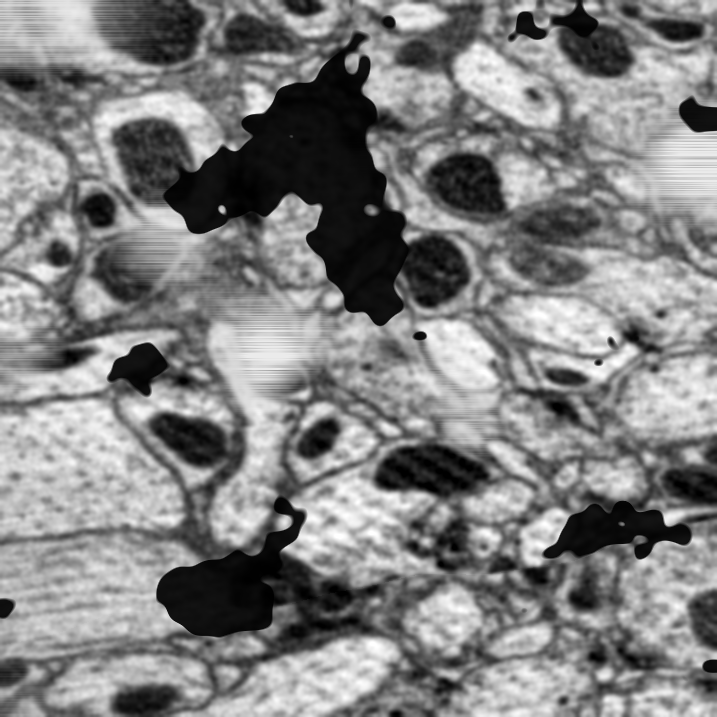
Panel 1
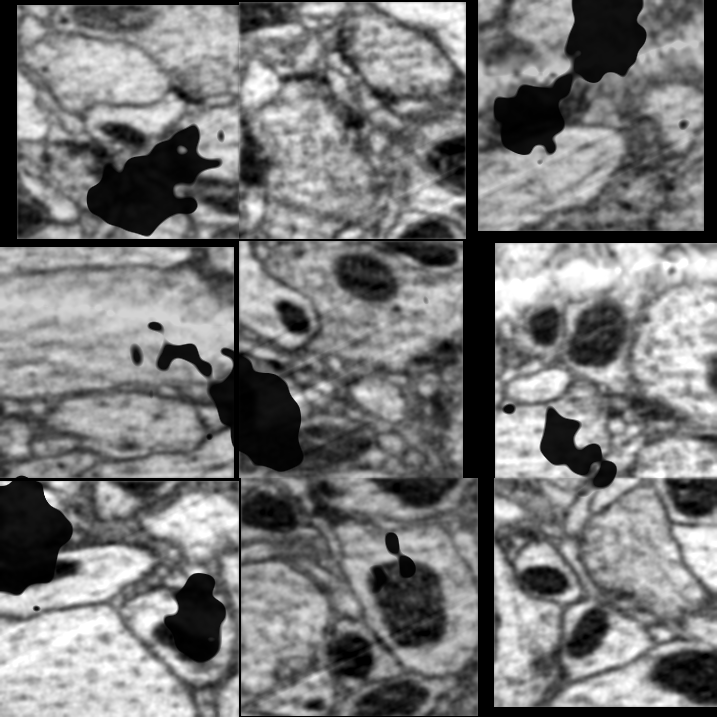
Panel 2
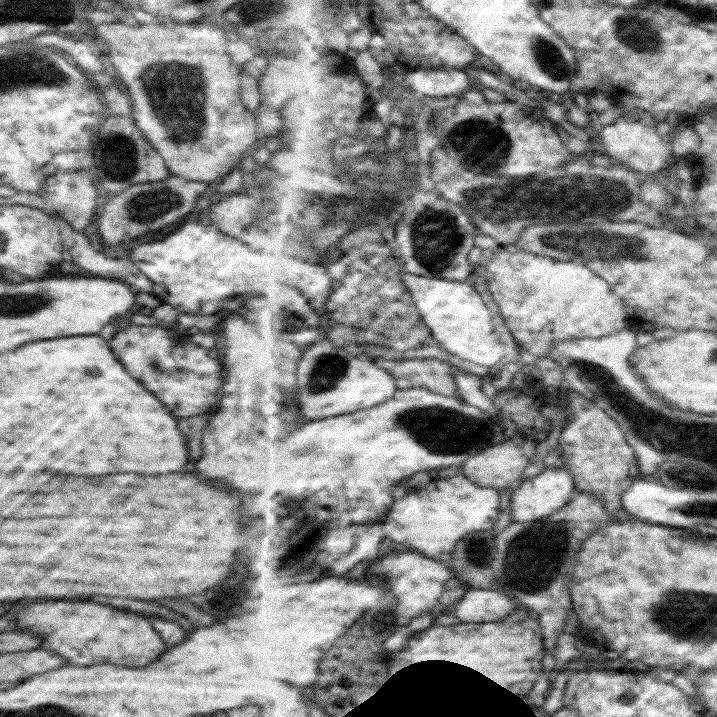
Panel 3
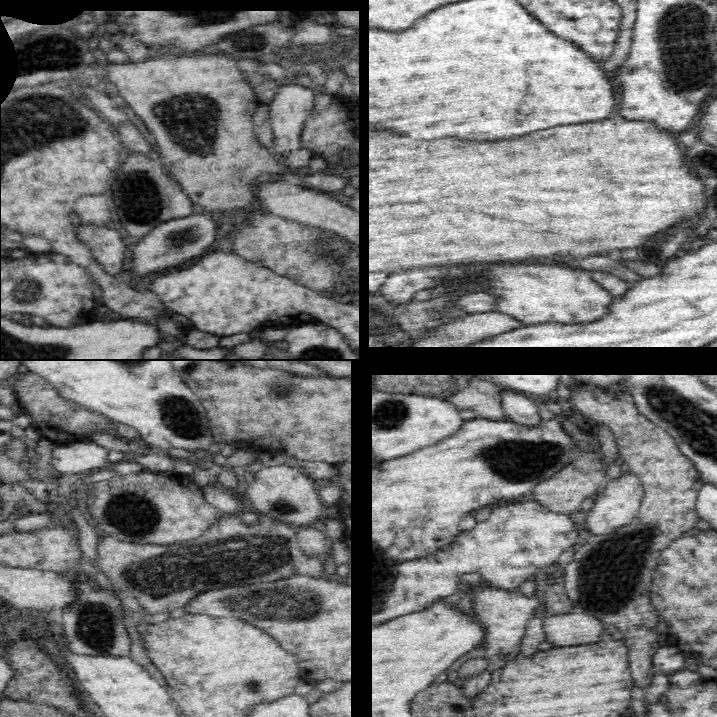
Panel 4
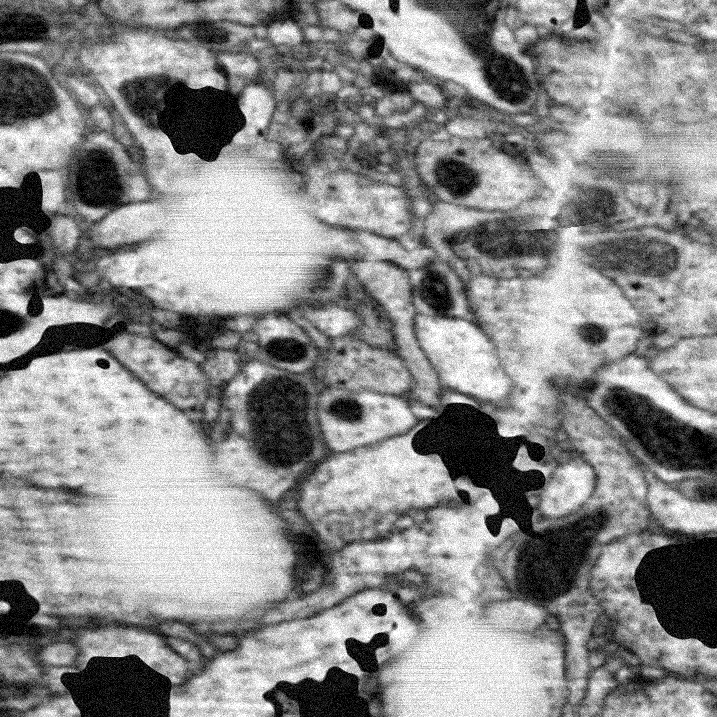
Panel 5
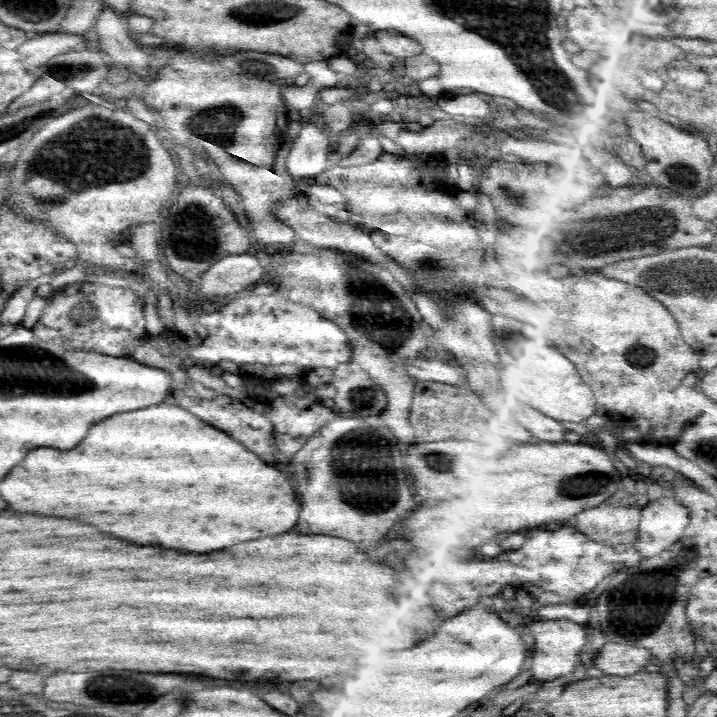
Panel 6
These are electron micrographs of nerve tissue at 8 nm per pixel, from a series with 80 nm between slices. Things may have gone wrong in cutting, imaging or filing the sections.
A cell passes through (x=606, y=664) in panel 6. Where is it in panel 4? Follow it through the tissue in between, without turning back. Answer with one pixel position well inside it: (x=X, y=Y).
(x=577, y=628)

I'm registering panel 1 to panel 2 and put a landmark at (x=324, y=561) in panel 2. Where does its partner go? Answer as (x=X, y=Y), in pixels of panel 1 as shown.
(x=69, y=119)

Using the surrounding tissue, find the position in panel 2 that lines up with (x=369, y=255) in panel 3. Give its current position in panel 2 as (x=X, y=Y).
(x=629, y=509)

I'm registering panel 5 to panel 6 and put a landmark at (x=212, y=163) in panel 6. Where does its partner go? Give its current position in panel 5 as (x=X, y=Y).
(x=121, y=111)

